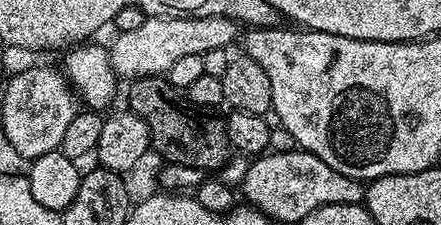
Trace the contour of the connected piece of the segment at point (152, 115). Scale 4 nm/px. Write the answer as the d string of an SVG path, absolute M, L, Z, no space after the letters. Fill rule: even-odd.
M167 77L137 78L129 86L132 87L128 90L127 109L139 116L146 124L151 149L157 150L164 157L165 163L182 164L205 172L220 172L220 169L227 164L228 157L233 157L234 151L224 127L225 119L216 115L219 113L209 112L202 106L195 106L187 96L169 84Z

